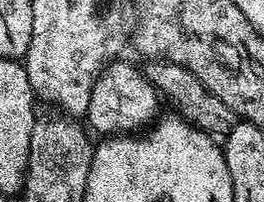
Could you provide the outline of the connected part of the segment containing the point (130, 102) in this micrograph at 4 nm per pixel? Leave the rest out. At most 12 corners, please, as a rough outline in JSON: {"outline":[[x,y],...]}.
{"outline":[[119,58],[97,78],[85,120],[135,134],[160,111],[146,75]]}

